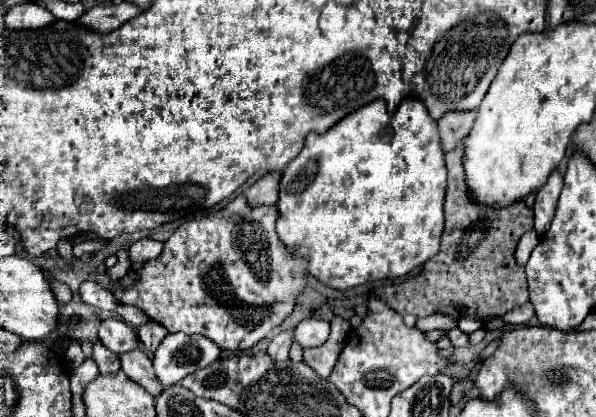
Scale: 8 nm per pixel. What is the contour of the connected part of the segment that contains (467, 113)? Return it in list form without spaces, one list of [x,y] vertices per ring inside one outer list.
[[[456,110],[448,112],[438,120],[438,130],[442,138],[442,148],[444,152],[456,148],[456,144],[470,134],[474,122],[476,122],[476,110]]]

